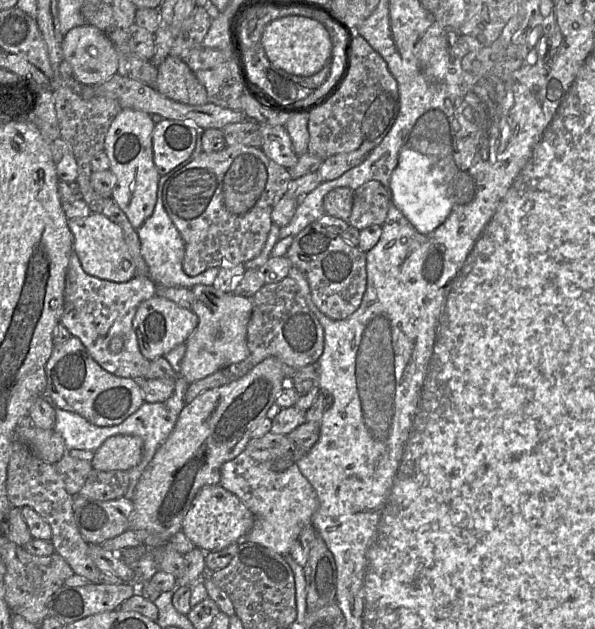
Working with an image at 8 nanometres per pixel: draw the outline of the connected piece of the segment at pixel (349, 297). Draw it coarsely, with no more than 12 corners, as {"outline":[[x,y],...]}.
{"outline":[[314,222],[286,257],[315,305],[343,320],[366,291],[366,253]]}

